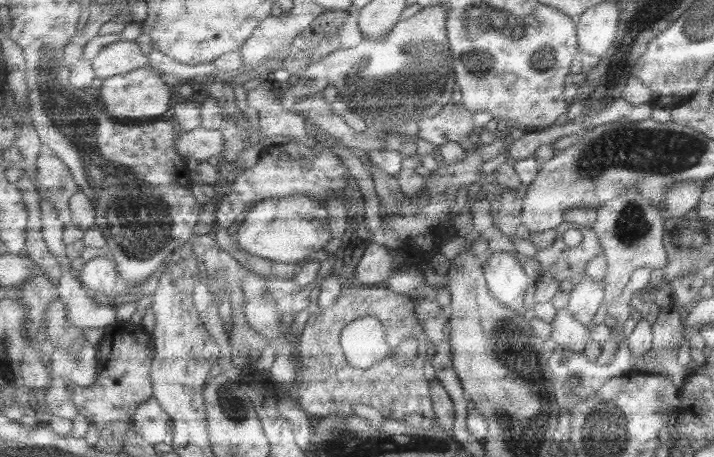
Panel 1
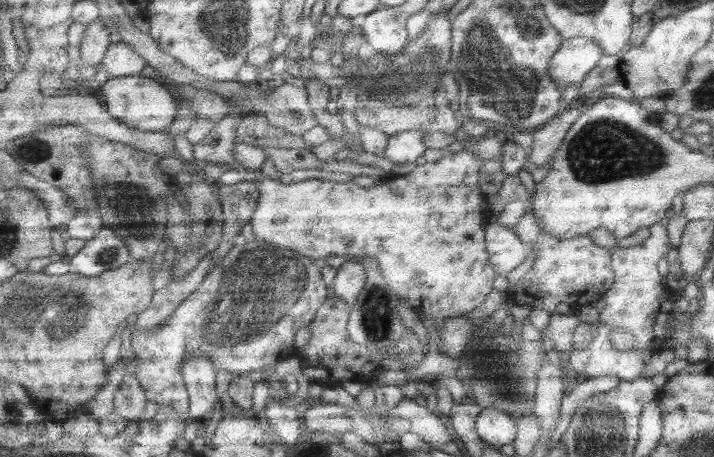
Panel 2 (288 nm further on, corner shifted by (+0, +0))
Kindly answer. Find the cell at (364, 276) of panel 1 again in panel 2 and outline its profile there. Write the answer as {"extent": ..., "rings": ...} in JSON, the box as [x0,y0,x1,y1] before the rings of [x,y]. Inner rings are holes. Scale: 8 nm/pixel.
{"extent":[331,260,367,306],"rings":[[[361,260],[347,262],[337,270],[337,276],[331,284],[331,292],[355,306],[359,294],[365,288],[365,282],[367,282],[367,270],[361,264]]]}

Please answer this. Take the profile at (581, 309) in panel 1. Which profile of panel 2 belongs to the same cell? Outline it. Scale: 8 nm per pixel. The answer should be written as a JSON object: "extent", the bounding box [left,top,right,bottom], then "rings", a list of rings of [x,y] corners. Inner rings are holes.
{"extent":[543,312,581,354],"rings":[[[569,312],[569,314],[553,314],[549,320],[549,326],[543,334],[543,338],[555,342],[555,350],[557,352],[565,352],[565,354],[573,354],[573,346],[575,346],[575,330],[581,326],[577,312]]]}

